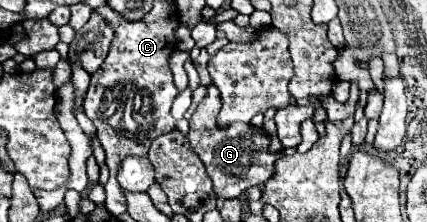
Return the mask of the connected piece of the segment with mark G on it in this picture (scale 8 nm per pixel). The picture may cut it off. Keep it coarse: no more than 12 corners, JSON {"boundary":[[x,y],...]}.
{"boundary":[[210,83],[188,141],[220,199],[264,185],[284,153],[252,123],[216,121]]}

